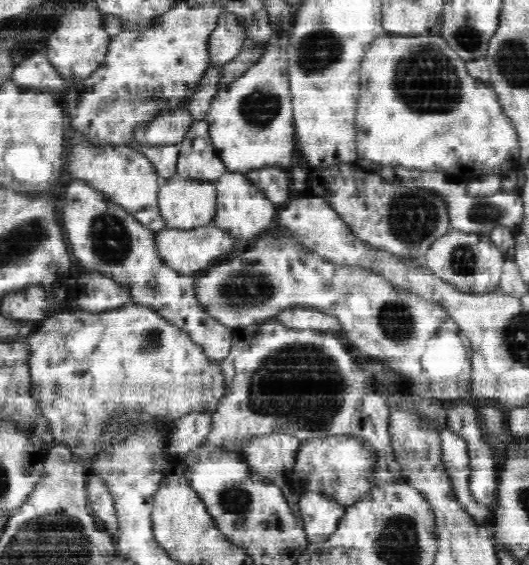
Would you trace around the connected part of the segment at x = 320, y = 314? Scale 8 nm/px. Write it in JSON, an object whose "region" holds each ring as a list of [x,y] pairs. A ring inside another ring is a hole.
{"region":[[[312,307],[285,308],[277,319],[289,328],[319,328],[319,330],[335,332],[339,332],[340,328],[338,316]]]}

